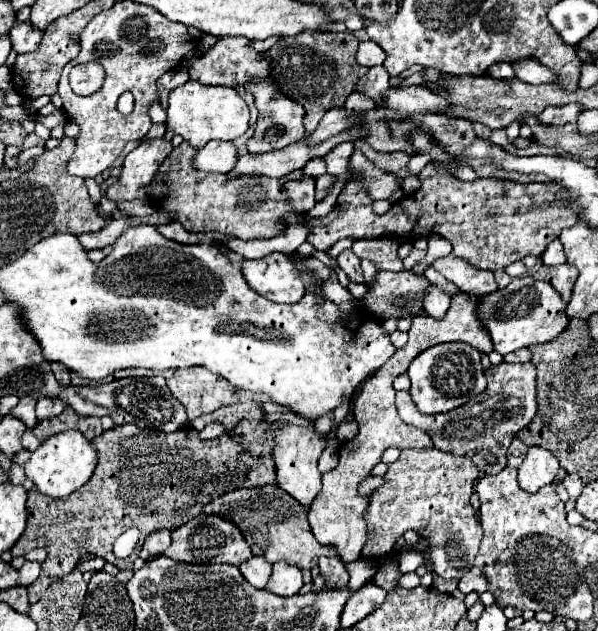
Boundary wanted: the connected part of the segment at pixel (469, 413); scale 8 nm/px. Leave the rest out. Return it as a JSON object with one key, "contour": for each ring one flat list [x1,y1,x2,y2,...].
{"contour":[[501,362,497,366,485,368,485,376,489,380,489,386,485,392,477,394,473,400,469,400,465,406,459,406,457,410,427,416,417,410,417,406,411,400,409,392,397,392,397,410,403,422,413,424,417,428,423,428,433,438,433,444,441,452,451,452,455,456,465,456,467,452,477,452,481,448,491,450,497,454,499,462,495,466,489,466,485,462,485,474,497,474,507,466,507,448,517,436,521,428,525,428,537,414,537,400,535,400,535,366,531,362,527,364,507,364]]}

